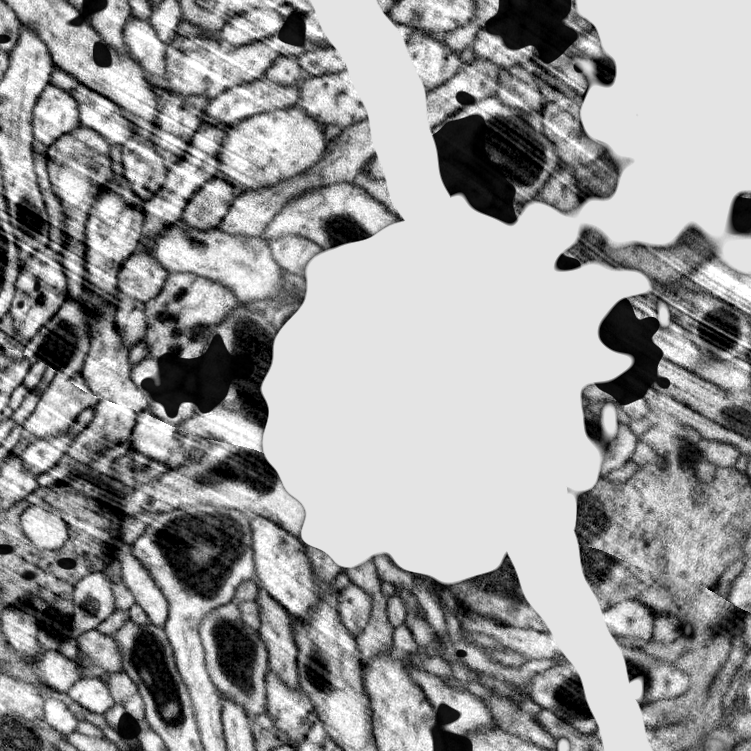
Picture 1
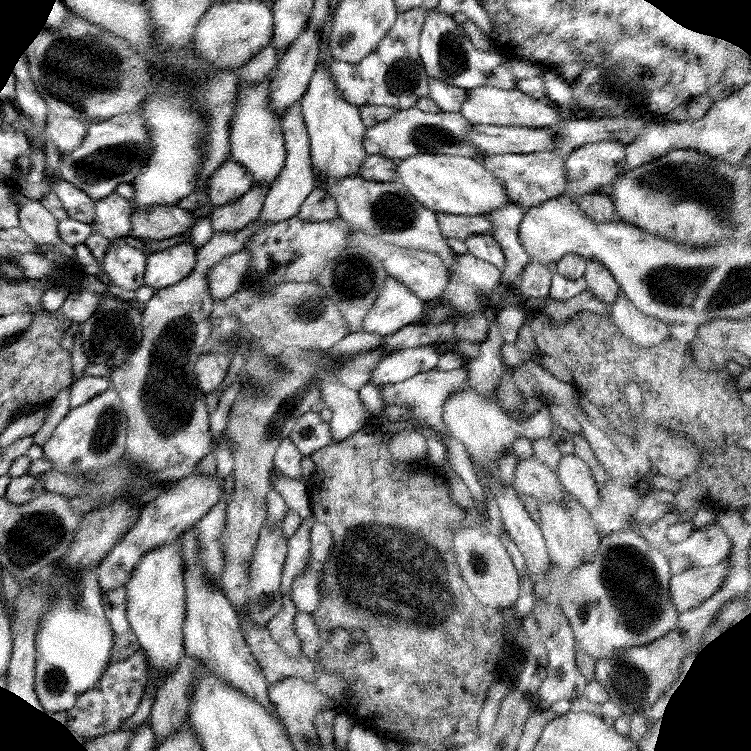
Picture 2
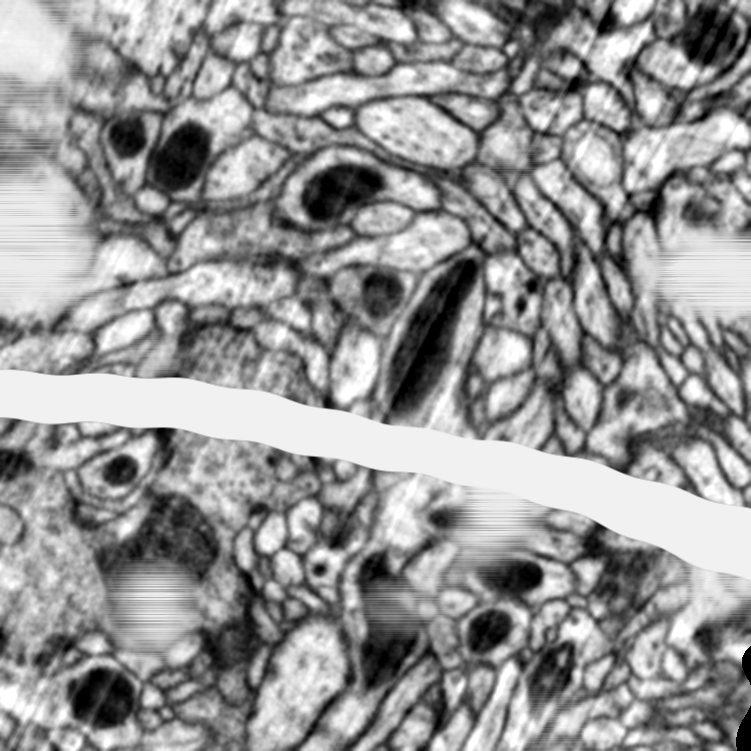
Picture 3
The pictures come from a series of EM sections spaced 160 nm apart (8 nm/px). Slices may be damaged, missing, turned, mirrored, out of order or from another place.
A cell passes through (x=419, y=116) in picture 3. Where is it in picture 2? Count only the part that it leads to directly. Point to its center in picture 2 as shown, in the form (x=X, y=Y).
(x=443, y=183)

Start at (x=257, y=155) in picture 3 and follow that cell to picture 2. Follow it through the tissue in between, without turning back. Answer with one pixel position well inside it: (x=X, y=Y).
(x=484, y=246)

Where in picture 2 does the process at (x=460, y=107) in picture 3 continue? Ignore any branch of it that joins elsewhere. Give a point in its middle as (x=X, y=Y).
(x=492, y=139)

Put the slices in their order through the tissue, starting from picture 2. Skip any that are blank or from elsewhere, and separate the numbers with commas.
2, 1, 3

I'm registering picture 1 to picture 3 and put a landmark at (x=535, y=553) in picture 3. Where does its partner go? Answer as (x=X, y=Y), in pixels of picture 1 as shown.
(x=151, y=520)

